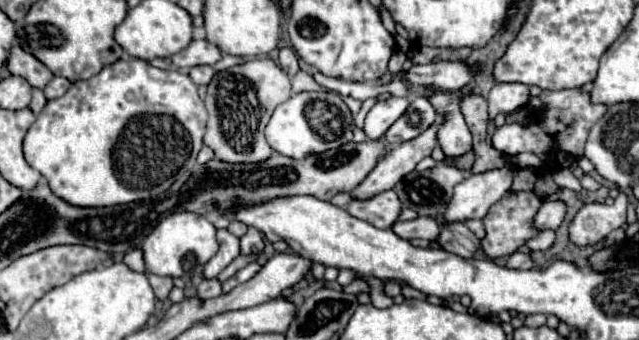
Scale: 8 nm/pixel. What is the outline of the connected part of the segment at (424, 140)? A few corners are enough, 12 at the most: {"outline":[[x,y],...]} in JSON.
{"outline":[[443,117],[389,149],[351,197],[393,189],[437,147]]}

